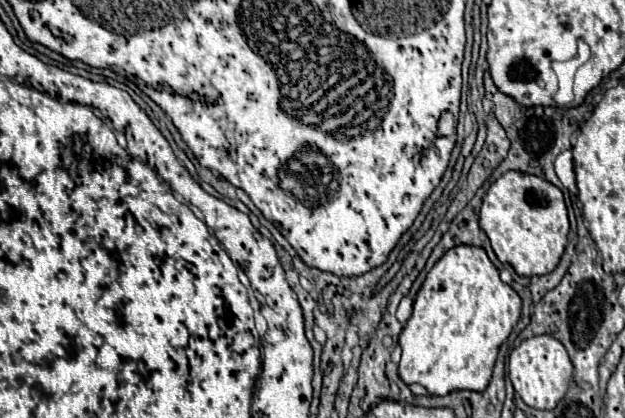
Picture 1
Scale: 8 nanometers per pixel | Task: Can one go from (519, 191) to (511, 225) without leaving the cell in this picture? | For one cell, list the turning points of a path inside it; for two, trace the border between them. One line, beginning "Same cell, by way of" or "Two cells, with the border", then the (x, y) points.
Same cell, by way of (515, 208)

